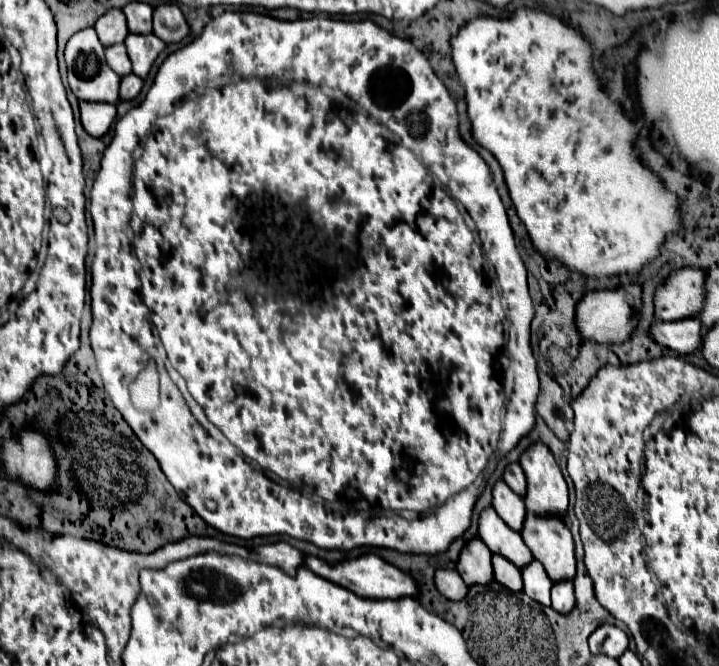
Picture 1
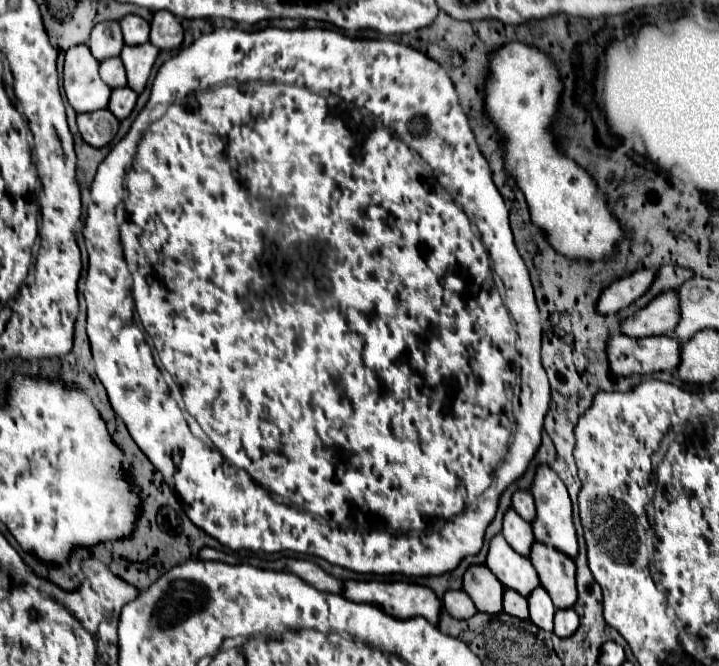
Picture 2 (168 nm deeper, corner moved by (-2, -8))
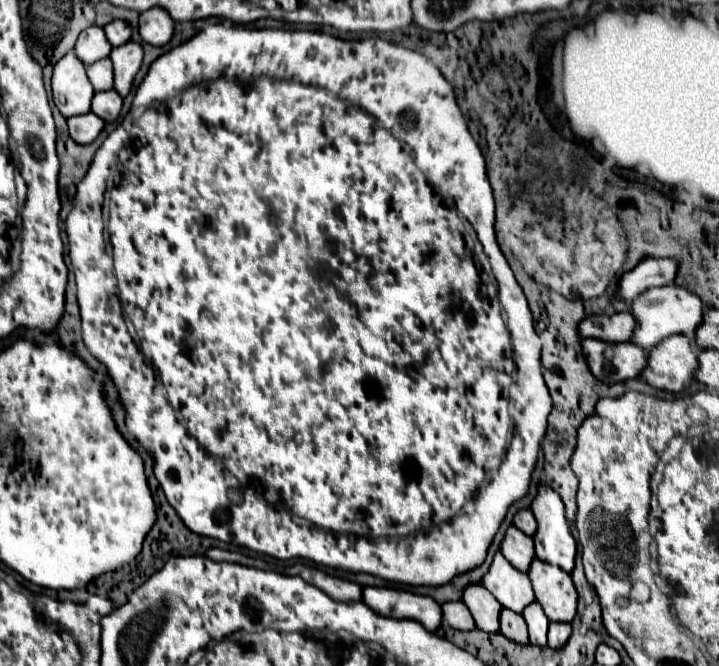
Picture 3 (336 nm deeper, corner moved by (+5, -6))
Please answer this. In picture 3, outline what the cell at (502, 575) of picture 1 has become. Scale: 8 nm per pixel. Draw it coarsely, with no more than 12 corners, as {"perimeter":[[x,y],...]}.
{"perimeter":[[514,612],[500,614],[500,634],[516,644],[528,644],[528,628]]}

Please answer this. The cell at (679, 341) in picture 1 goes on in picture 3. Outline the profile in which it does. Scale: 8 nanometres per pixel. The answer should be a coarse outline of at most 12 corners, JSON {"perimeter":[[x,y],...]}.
{"perimeter":[[582,340],[590,372],[604,384],[638,378],[646,350]]}

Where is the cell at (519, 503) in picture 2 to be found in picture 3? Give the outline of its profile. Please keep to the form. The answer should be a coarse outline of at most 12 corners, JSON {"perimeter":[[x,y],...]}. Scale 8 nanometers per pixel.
{"perimeter":[[530,510],[514,516],[514,526],[528,536],[536,532],[536,520]]}

